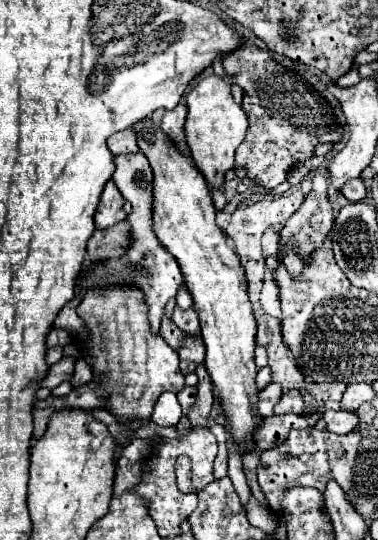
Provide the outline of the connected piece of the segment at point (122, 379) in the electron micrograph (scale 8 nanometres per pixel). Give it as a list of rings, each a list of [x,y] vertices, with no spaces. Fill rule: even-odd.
[[[87,290],[77,314],[91,330],[91,350],[87,350],[85,360],[93,366],[95,374],[105,372],[105,380],[101,378],[101,384],[109,396],[107,408],[115,416],[123,416],[127,420],[149,418],[155,398],[167,390],[179,392],[185,386],[179,356],[159,334],[151,334],[149,330],[147,306],[139,290]],[[129,366],[137,366],[137,372],[129,370]]]

